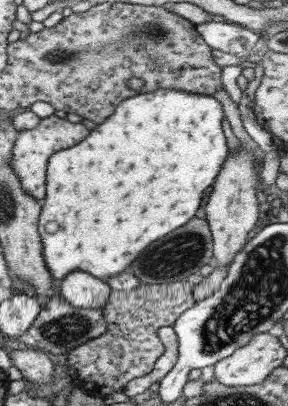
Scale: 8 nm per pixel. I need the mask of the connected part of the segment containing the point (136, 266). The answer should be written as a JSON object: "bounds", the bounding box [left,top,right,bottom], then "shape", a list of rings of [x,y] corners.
{"bounds":[125,217,212,284],"shape":[[[200,217],[187,220],[179,230],[169,232],[167,236],[151,242],[125,270],[135,275],[139,282],[145,284],[167,284],[187,278],[189,274],[198,274],[199,268],[212,264],[211,236],[207,221]]]}

